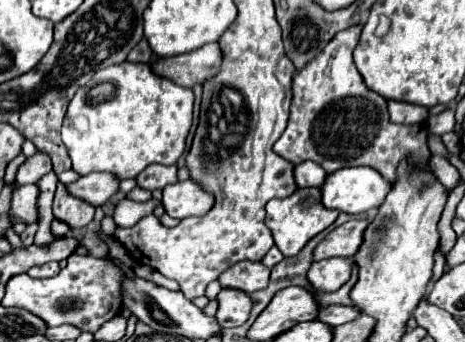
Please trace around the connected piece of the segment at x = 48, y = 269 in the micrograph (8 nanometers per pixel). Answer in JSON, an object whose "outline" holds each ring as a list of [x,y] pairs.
{"outline":[[[45,263],[45,265],[39,265],[39,267],[31,267],[27,271],[27,275],[31,277],[53,277],[59,273],[59,263]]]}

